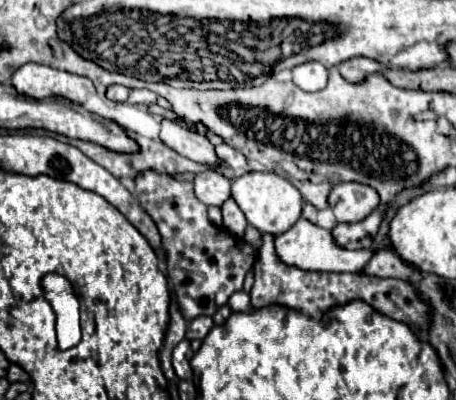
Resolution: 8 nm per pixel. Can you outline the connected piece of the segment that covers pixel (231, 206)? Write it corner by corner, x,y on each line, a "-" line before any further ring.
229,198
221,206
221,212
223,212
223,226
229,230
229,234
243,238
245,228
247,228
247,220
245,220
245,214
241,212
241,208
235,204
235,200

